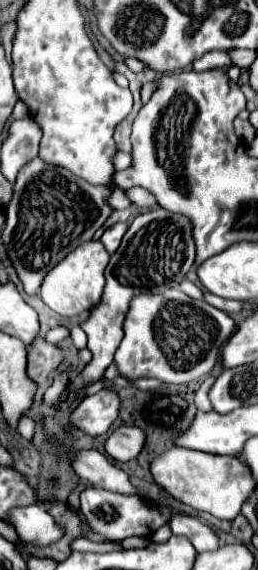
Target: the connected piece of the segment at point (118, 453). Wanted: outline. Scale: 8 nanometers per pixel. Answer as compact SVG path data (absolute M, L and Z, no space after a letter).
M119 426L109 440L105 442L105 450L111 458L119 462L129 462L137 458L137 454L143 450L147 436L137 426Z

